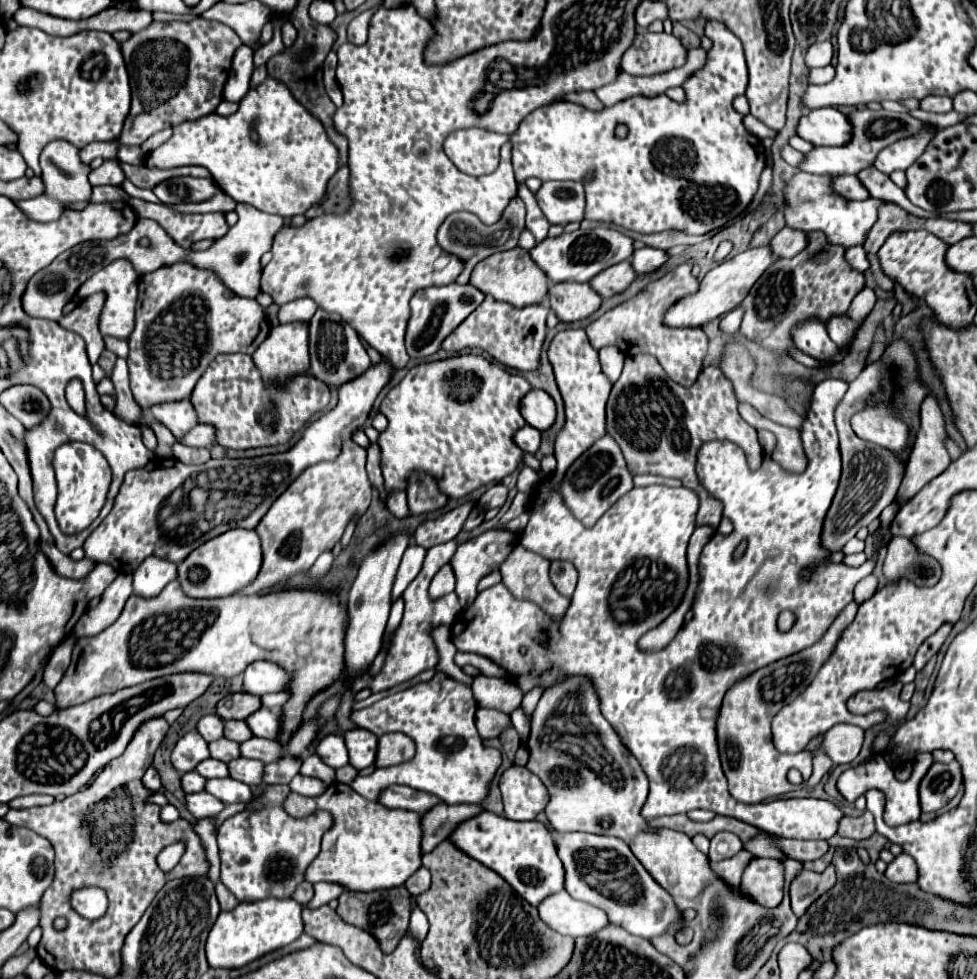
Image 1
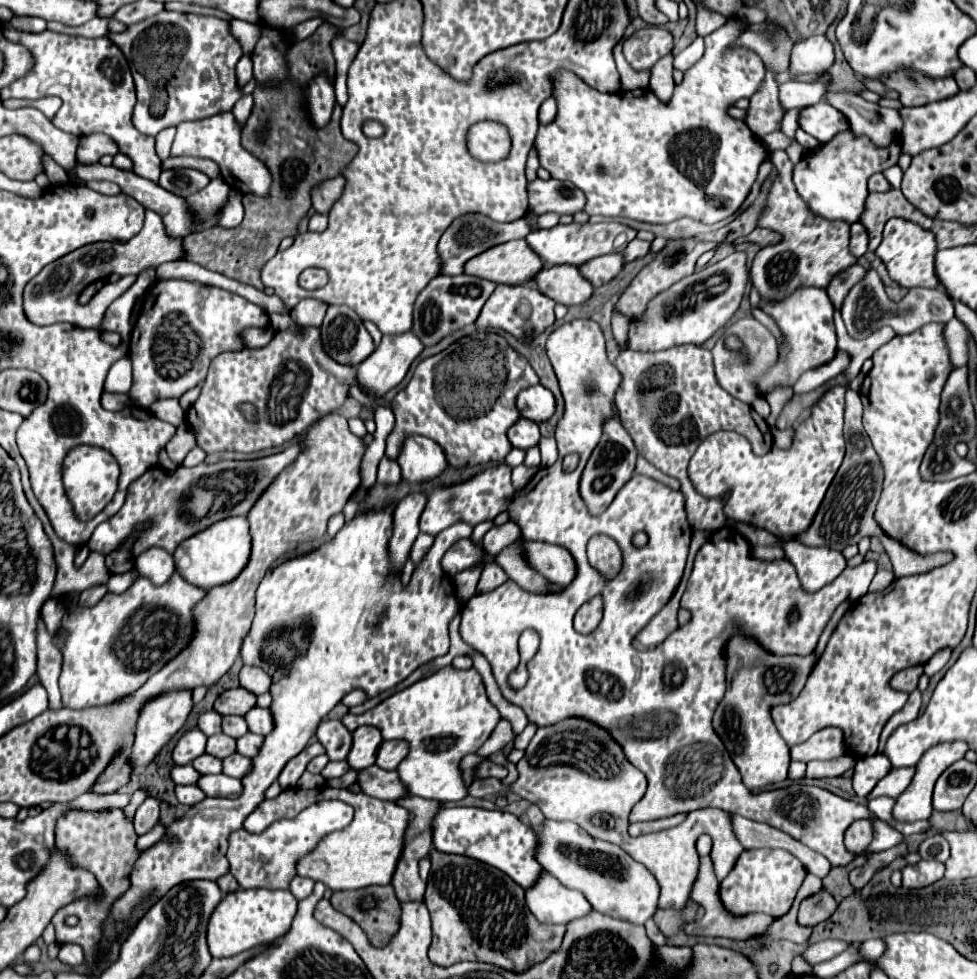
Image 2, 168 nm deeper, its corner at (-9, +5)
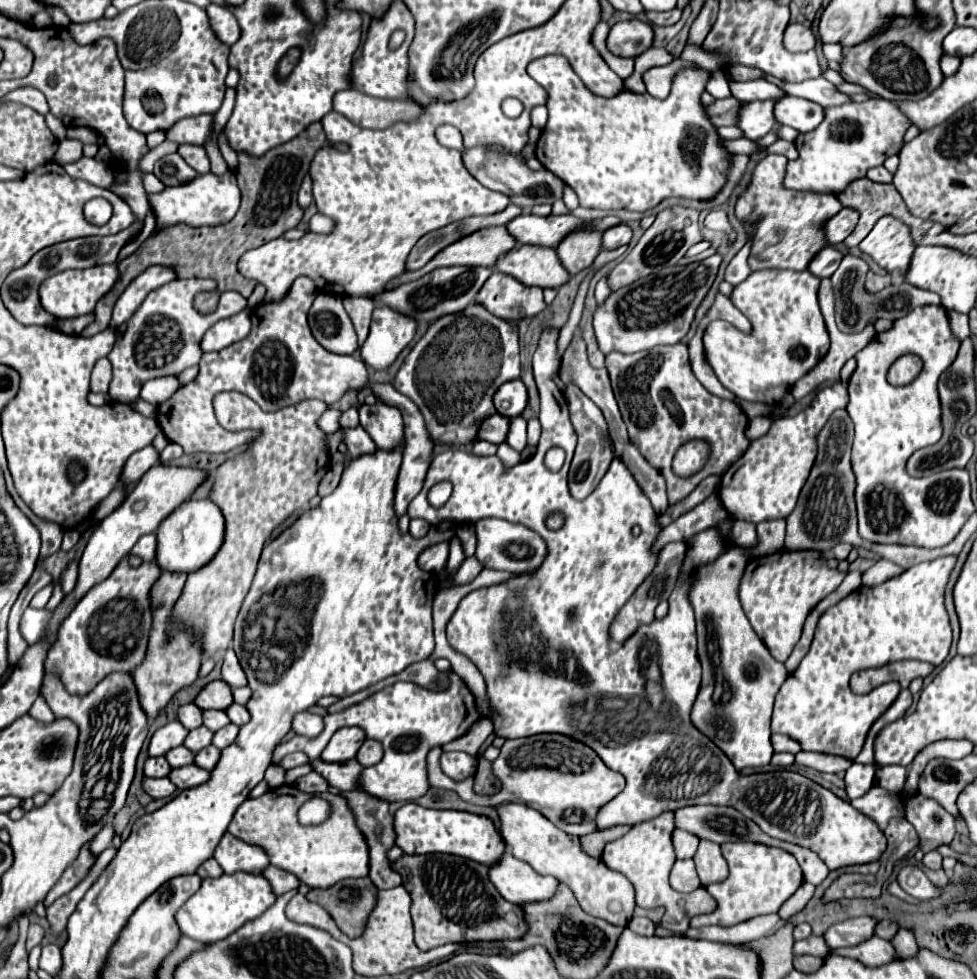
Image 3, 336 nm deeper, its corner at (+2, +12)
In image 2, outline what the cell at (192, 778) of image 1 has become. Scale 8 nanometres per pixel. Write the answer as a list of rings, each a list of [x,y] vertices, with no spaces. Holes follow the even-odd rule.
[[[187,764],[187,766],[175,766],[171,770],[171,778],[177,784],[197,784],[199,778],[201,778],[201,774],[191,764]]]

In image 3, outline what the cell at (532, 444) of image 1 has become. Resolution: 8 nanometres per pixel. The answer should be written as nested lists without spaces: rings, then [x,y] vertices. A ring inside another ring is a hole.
[[[494,413],[488,419],[482,421],[480,429],[478,429],[478,439],[490,441],[490,443],[502,443],[506,439],[506,429],[508,429],[508,419]]]

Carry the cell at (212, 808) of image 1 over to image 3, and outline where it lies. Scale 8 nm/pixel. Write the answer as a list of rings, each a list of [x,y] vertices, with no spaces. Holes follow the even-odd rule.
[[[142,777],[142,789],[152,797],[152,799],[160,799],[160,797],[170,797],[174,793],[174,785],[168,777],[162,779],[150,779],[150,777]]]

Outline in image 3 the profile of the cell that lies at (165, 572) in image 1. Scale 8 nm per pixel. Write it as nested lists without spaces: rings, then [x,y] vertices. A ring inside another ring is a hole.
[[[150,533],[150,535],[140,537],[138,543],[132,547],[130,555],[138,555],[144,561],[154,561],[154,555],[156,555],[156,535]]]

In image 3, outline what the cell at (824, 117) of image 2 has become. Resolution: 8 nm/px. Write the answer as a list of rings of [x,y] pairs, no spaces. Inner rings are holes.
[[[786,95],[778,103],[774,103],[774,117],[780,125],[788,125],[800,133],[806,133],[816,129],[816,125],[824,117],[824,109],[818,103]]]

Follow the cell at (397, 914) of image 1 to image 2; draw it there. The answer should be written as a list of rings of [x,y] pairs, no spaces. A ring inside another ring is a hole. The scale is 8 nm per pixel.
[[[369,886],[353,892],[333,892],[331,904],[335,906],[335,910],[353,918],[365,930],[371,944],[377,948],[387,946],[401,926],[401,902],[397,900],[393,886]]]

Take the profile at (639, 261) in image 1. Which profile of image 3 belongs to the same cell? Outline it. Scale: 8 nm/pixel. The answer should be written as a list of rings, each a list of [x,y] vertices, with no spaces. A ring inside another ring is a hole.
[[[620,223],[620,225],[614,225],[614,227],[604,231],[602,247],[604,249],[616,249],[620,245],[628,245],[630,239],[632,239],[632,229],[626,223]]]

